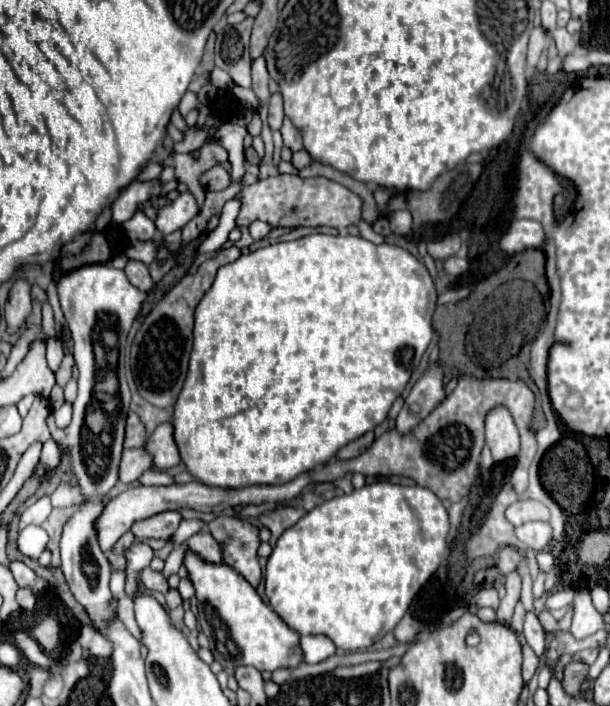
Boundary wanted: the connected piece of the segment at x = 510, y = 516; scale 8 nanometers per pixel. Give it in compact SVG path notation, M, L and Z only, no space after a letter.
M522 499L522 501L516 501L514 505L510 505L506 509L506 519L512 525L522 525L526 521L548 521L550 511L540 501Z

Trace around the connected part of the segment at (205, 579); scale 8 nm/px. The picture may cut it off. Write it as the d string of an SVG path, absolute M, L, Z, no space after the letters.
M188 551L184 565L190 571L190 581L198 597L198 623L208 635L210 651L222 667L252 665L258 671L296 669L304 661L300 635L292 631L280 617L260 599L256 589L232 567L220 563L206 563L196 553Z

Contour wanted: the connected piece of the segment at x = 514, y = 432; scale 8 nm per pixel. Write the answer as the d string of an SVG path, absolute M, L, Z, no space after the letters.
M504 405L494 407L486 415L486 445L490 447L494 461L506 461L518 455L518 429L510 411Z

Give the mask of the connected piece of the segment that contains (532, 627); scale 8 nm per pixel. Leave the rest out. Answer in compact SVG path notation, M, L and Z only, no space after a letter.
M526 613L524 637L526 637L526 643L534 649L534 653L544 653L546 631L544 631L544 627L540 625L540 621L538 621L538 617L534 613Z

